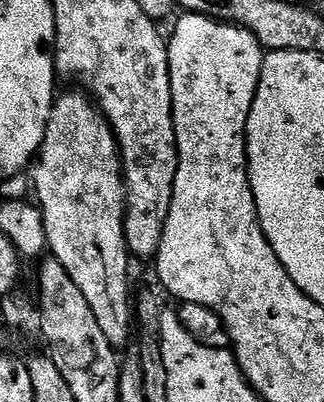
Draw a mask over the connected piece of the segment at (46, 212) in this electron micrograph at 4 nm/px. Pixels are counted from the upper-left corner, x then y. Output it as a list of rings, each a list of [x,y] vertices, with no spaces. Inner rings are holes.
[[[61,92],[57,96],[46,123],[46,135],[40,144],[40,152],[34,158],[30,181],[45,221],[47,248],[51,256],[62,263],[62,267],[66,267],[78,291],[82,291],[86,303],[90,303],[90,311],[94,311],[94,323],[98,323],[102,335],[110,339],[112,348],[120,351],[131,339],[134,328],[134,305],[130,300],[130,291],[128,295],[130,254],[124,230],[124,162],[120,159],[116,135],[96,102],[87,92],[76,92],[80,93]]]

